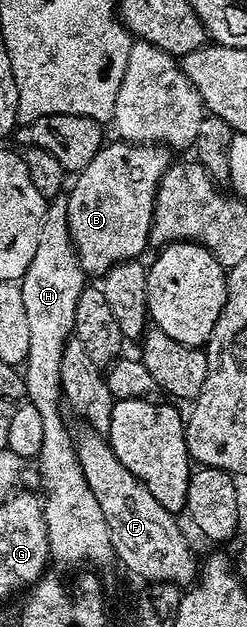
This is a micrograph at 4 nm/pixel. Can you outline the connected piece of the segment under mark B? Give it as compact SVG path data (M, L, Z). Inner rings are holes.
M115 141L109 145L101 146L100 151L75 176L76 184L67 192L68 201L68 228L72 244L76 246L76 256L80 268L85 276L101 277L112 266L128 260L139 260L144 250L149 250L150 229L152 228L152 214L156 190L162 177L170 166L170 159L164 155L148 155L149 148L141 143L125 143Z

